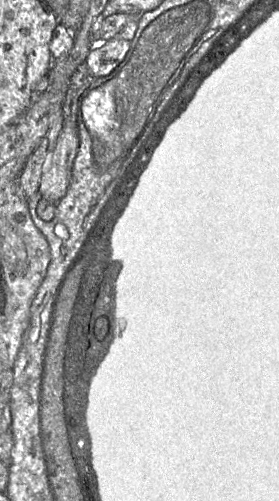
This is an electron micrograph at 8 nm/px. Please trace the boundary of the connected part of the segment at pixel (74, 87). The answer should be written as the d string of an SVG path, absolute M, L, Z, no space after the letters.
M86 62L82 63L72 74L62 106L64 123L72 121L77 128L80 103L90 85L96 79L89 71Z

